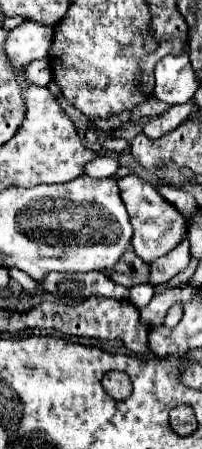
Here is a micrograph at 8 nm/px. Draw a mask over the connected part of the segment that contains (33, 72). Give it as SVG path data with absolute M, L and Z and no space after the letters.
M33 60L27 68L25 68L25 76L31 84L39 84L45 86L51 82L51 70L49 70L49 60Z

